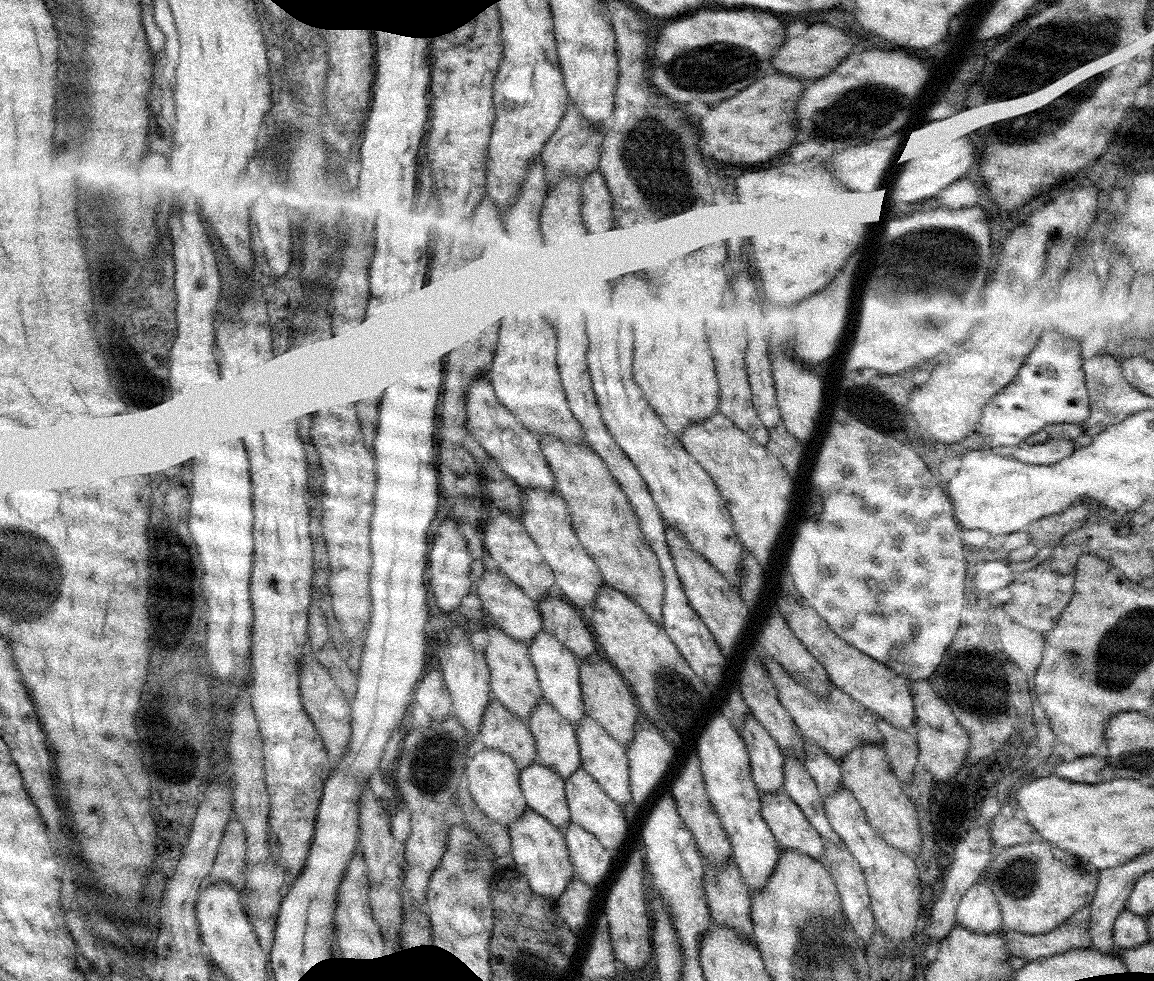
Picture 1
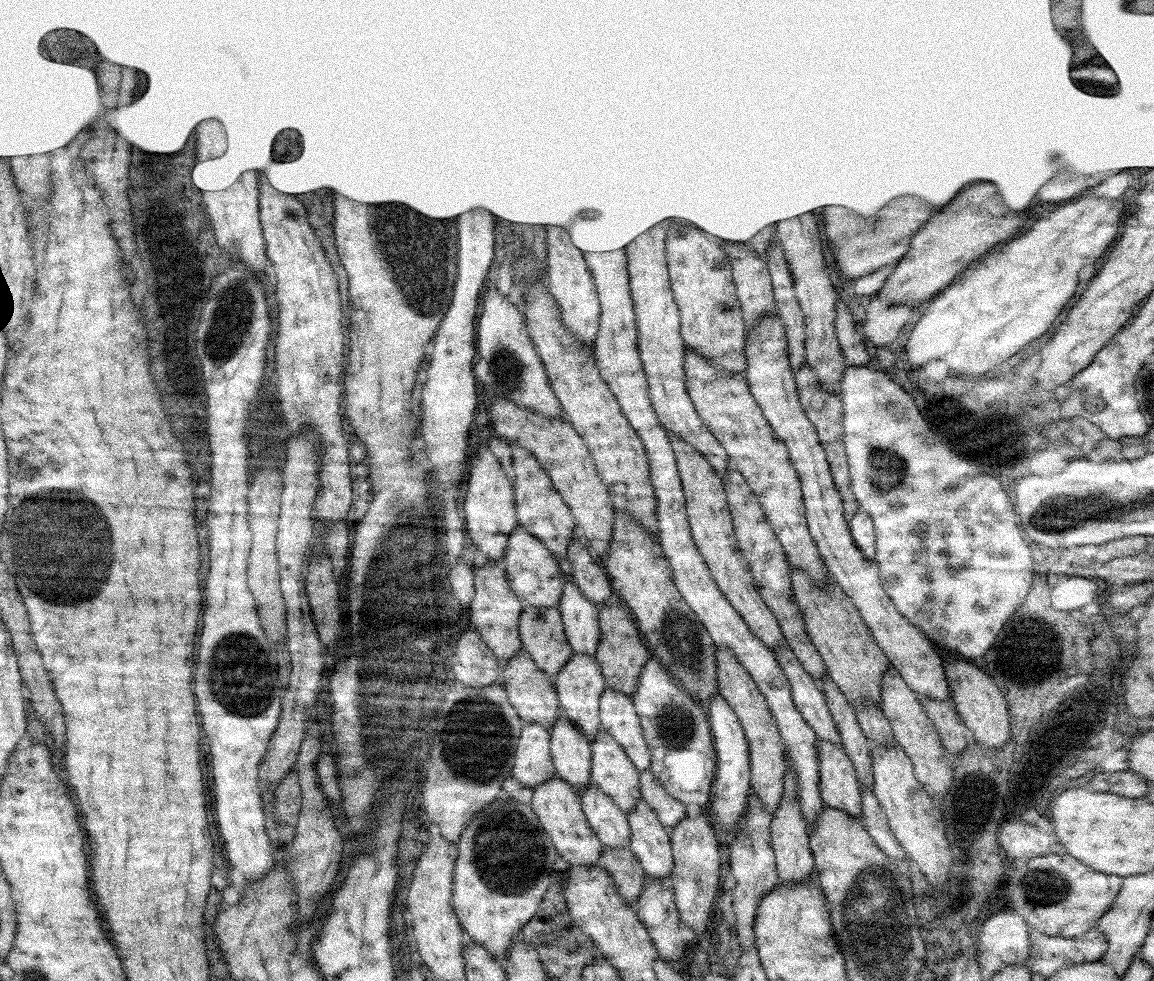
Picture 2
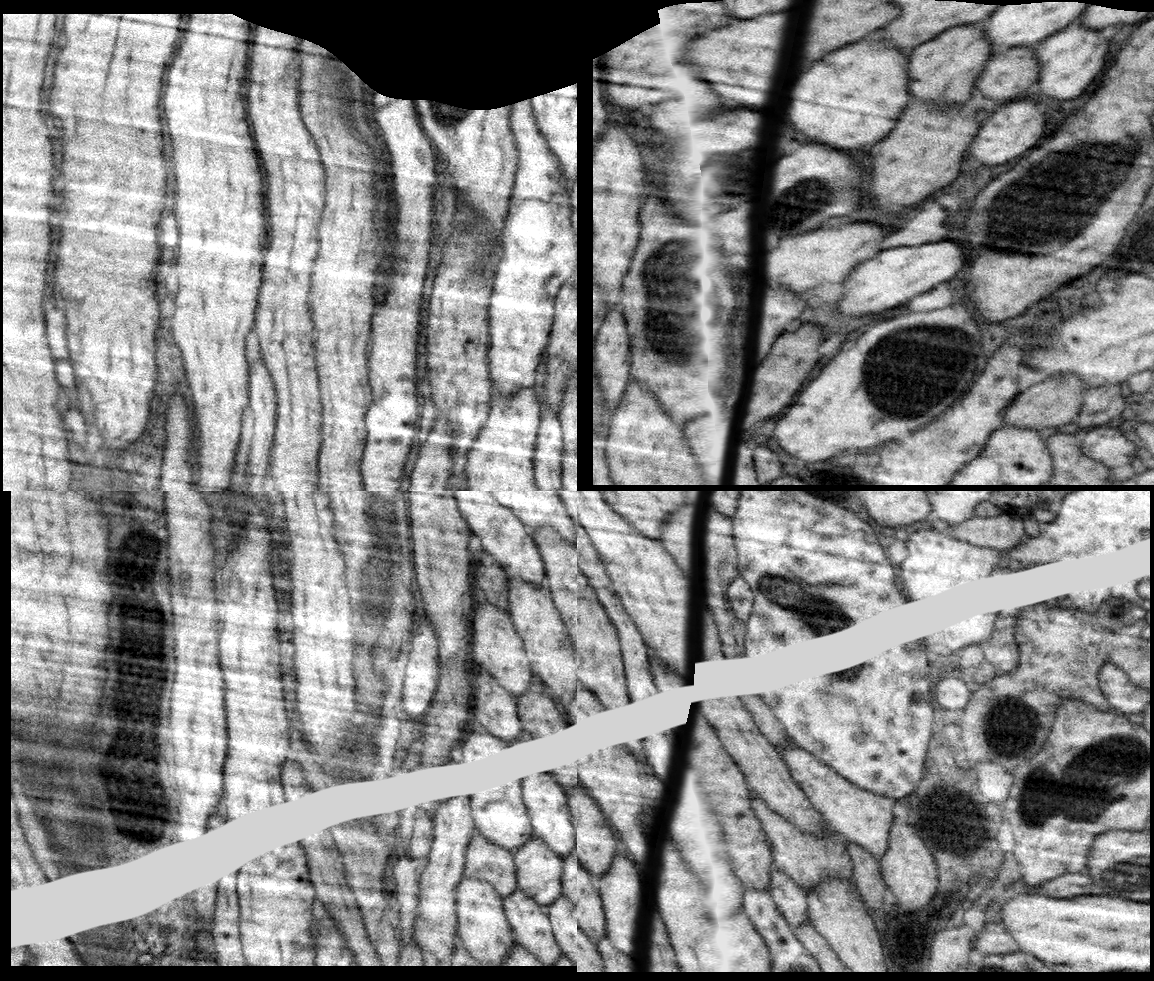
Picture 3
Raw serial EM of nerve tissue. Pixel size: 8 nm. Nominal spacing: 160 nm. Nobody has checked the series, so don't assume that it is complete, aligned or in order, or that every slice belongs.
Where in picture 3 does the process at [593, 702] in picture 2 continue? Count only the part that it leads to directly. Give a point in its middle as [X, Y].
[538, 868]

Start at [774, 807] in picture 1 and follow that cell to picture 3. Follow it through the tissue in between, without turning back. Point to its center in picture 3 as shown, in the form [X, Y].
[744, 953]

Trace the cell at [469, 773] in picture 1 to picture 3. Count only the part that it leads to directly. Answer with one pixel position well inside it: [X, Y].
[483, 928]

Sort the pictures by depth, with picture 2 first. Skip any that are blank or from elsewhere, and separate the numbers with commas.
2, 1, 3

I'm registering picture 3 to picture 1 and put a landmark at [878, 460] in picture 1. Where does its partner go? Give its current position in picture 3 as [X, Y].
[839, 535]

